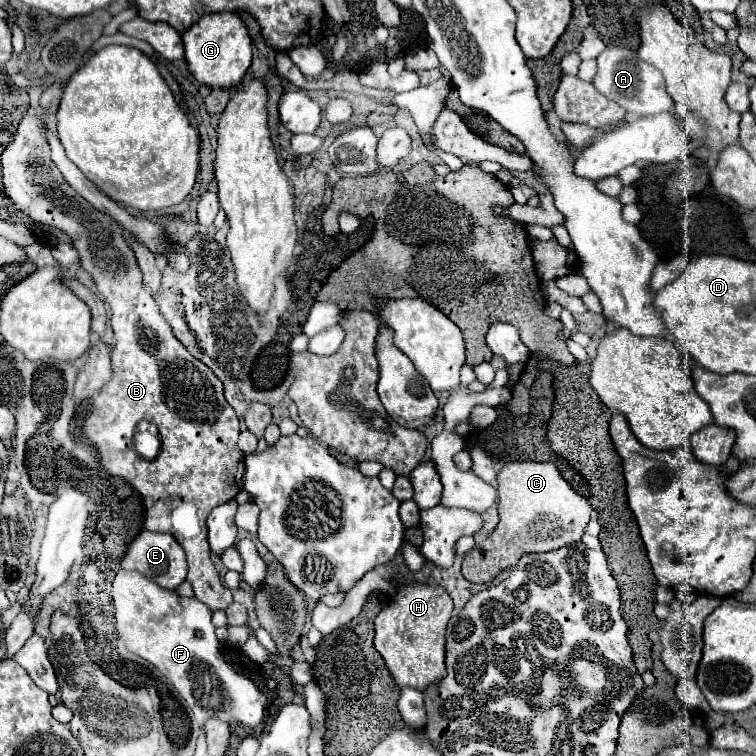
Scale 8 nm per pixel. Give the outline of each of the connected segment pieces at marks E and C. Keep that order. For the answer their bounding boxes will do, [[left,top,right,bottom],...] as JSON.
[[119,530,185,590],[463,462,593,582]]

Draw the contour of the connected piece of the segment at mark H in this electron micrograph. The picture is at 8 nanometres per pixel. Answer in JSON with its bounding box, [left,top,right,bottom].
[375,584,453,692]

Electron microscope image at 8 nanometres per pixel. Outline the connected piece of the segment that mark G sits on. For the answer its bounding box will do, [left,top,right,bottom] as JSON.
[181,12,251,90]

